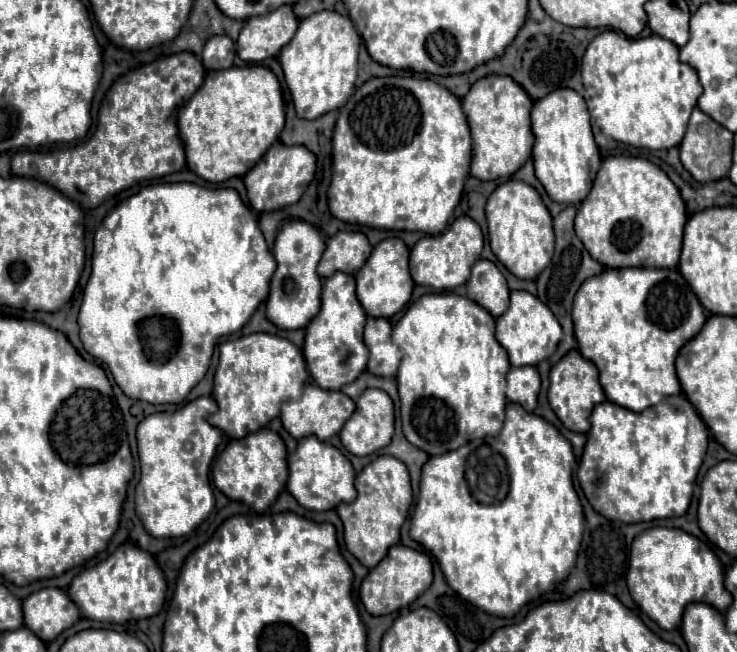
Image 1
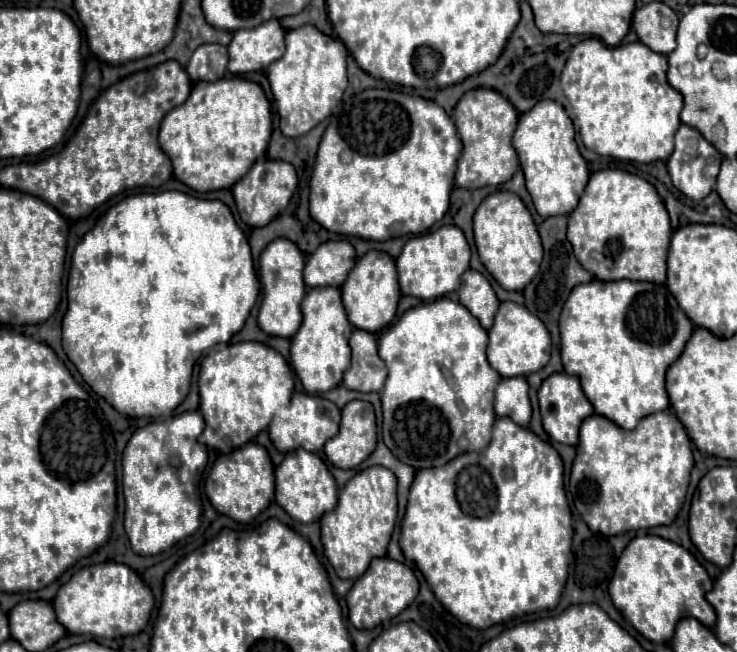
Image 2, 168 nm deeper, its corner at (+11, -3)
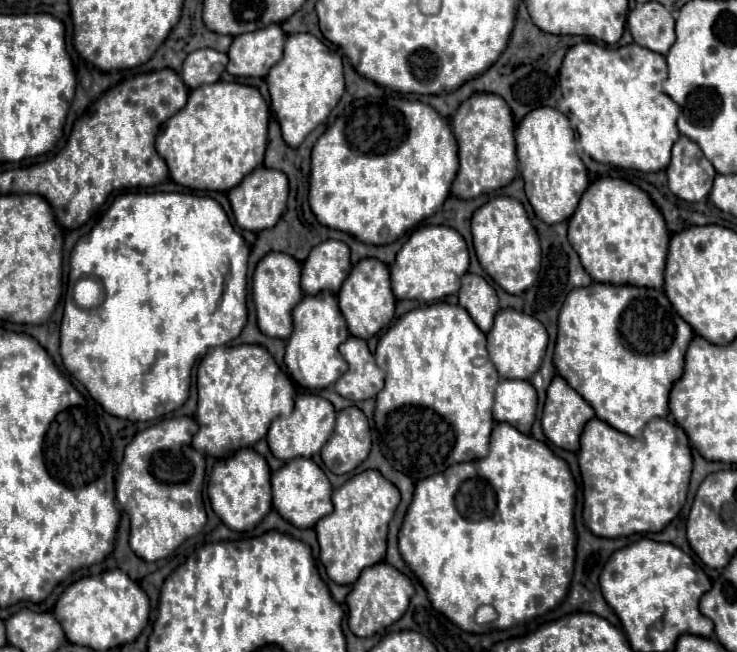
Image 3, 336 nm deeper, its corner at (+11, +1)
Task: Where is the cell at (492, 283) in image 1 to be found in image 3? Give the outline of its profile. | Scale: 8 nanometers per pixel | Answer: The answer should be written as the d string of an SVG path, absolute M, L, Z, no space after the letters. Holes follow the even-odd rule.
M468 272L462 278L458 298L460 298L460 306L470 312L478 328L482 332L488 332L492 328L492 318L500 310L494 288L482 276Z

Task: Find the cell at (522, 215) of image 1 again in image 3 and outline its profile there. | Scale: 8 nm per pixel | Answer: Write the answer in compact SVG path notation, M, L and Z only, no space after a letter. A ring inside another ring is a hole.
M496 196L472 216L472 236L480 266L510 294L524 294L540 272L540 242L524 206L510 196Z

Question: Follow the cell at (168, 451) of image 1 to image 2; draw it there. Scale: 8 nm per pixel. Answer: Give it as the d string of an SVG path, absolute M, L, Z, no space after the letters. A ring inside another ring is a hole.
M184 412L166 422L136 430L126 444L122 460L126 498L124 528L136 554L160 554L198 530L200 500L196 494L196 478L204 472L208 462L206 446L198 444L202 430L204 418L200 418L200 412Z

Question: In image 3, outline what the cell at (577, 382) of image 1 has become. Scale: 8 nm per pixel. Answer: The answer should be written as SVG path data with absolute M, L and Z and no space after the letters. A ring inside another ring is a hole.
M554 376L546 394L548 396L542 416L546 438L564 450L578 452L582 428L596 416L592 406L580 394L576 394L576 390L572 390L560 376Z

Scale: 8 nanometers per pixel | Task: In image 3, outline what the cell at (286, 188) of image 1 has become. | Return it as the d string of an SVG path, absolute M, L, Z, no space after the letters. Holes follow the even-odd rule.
M258 166L248 176L244 176L240 186L236 186L236 188L232 188L228 192L228 198L230 198L230 204L232 204L232 212L234 212L236 224L240 228L252 230L252 232L260 232L260 230L272 228L278 222L278 218L282 216L284 208L286 208L288 176L282 170Z

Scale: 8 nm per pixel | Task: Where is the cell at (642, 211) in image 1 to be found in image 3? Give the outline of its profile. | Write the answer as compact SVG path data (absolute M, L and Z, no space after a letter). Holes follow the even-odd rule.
M598 178L586 188L576 212L568 220L568 240L578 252L584 270L596 282L646 288L664 286L670 232L652 198L624 178Z

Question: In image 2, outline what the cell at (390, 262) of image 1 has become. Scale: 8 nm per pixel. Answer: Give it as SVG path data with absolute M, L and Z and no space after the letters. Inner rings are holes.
M370 250L362 258L358 258L356 266L350 270L342 286L342 302L344 302L350 324L358 330L378 332L394 320L398 300L400 300L400 286L396 282L394 260L388 254L378 250Z

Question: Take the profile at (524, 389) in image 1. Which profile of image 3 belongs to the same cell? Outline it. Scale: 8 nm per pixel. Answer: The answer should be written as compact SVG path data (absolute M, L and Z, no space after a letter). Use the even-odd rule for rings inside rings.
M502 378L496 386L496 392L494 392L492 412L494 412L494 420L508 422L516 430L528 434L532 428L534 416L536 416L536 390L534 390L534 386L528 380L506 380L506 378Z

